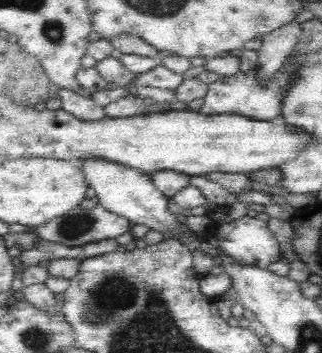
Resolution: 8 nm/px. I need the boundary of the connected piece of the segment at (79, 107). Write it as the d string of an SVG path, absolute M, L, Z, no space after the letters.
M61 89L58 98L61 100L61 110L83 122L102 121L108 117L104 107L97 105L91 96L85 97L70 89Z

